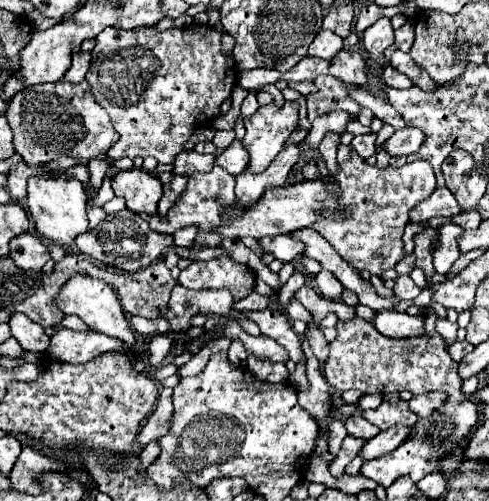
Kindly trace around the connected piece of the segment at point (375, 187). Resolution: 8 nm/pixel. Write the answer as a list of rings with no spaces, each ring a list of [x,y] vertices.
[[[340,144],[338,148],[338,166],[340,170],[336,172],[336,182],[338,186],[326,186],[328,192],[332,196],[336,196],[338,200],[338,208],[334,212],[318,212],[318,220],[312,224],[312,228],[332,244],[332,248],[348,262],[352,264],[358,272],[366,270],[370,274],[382,274],[388,268],[394,268],[406,254],[404,254],[404,242],[402,242],[402,234],[404,228],[410,220],[408,212],[422,202],[424,198],[428,198],[436,186],[436,178],[434,172],[430,168],[430,164],[426,164],[424,160],[416,160],[412,164],[406,164],[402,168],[384,168],[380,170],[378,166],[370,166],[366,164],[366,160],[362,160],[350,146]]]

